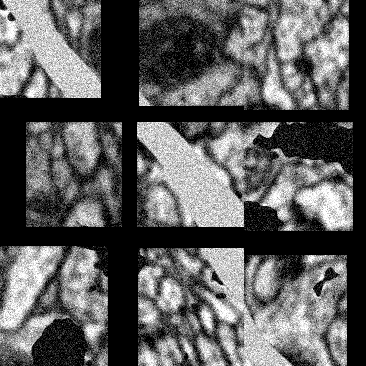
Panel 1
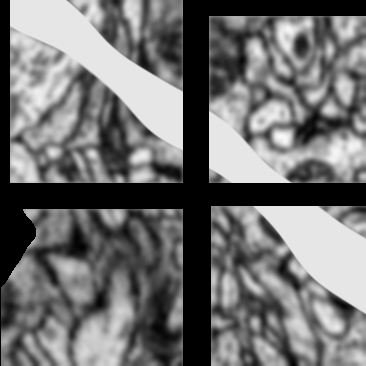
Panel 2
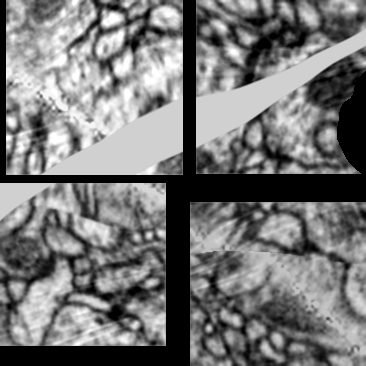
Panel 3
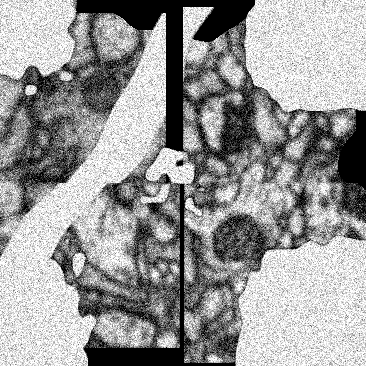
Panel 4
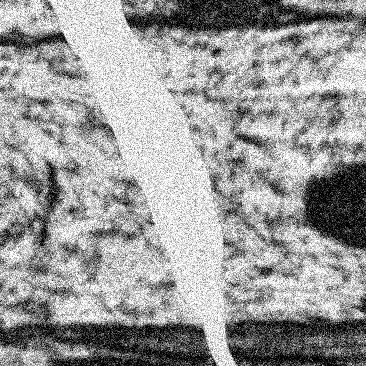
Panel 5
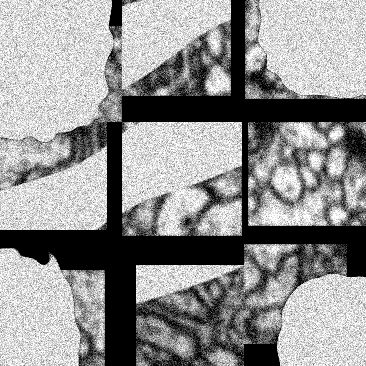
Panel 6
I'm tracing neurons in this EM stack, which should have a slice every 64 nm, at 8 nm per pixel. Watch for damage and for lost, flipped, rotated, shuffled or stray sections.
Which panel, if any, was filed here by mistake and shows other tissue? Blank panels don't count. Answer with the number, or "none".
5

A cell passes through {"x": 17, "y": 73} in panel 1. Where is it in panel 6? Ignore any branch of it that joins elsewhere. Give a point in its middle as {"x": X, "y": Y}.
{"x": 278, "y": 288}

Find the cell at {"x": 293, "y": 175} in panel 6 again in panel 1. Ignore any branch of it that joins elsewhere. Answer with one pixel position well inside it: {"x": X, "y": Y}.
{"x": 293, "y": 77}

